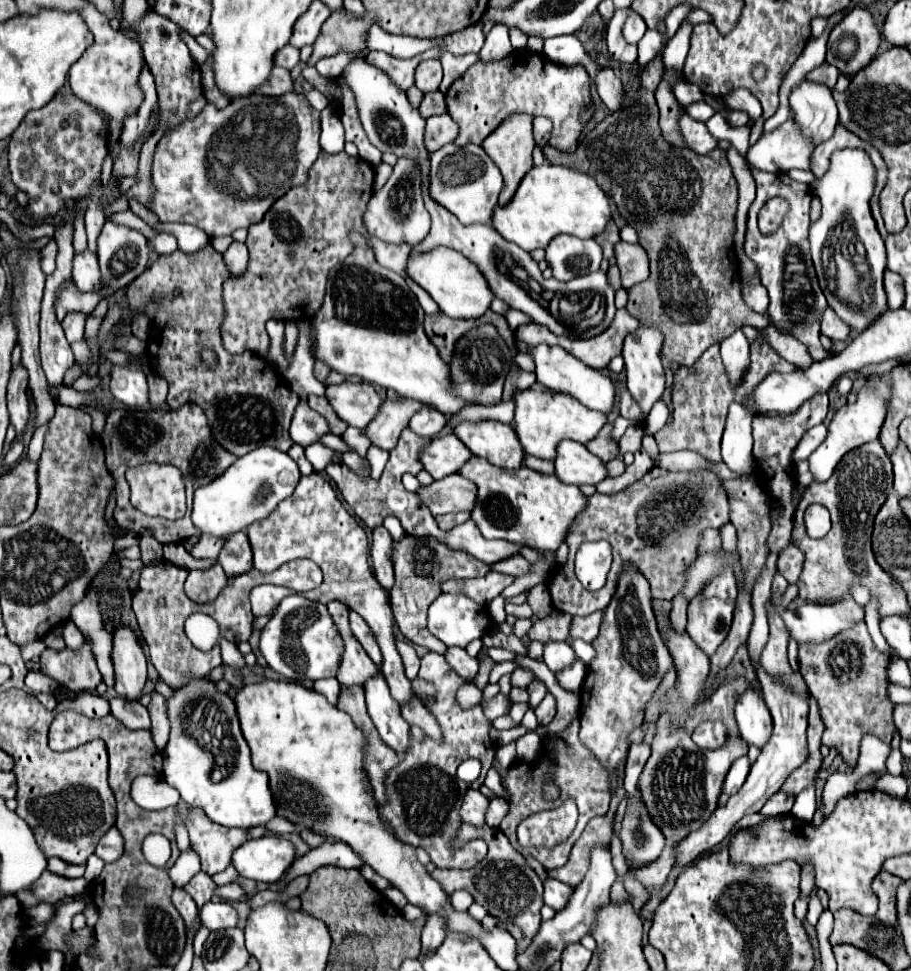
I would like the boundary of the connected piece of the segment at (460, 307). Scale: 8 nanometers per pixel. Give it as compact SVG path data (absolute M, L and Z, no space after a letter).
M437 247L427 253L417 253L409 257L407 271L411 279L433 297L439 309L453 319L477 319L491 307L493 295L487 287L487 279L483 279L483 273L475 267L475 263L471 263L467 257L459 255L453 249Z

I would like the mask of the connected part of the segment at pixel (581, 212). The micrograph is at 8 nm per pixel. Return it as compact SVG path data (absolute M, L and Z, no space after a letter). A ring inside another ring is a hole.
M539 165L521 179L511 203L497 205L491 221L503 239L517 243L525 251L533 251L545 249L553 237L563 233L579 239L595 237L605 229L609 219L609 199L593 177L561 165Z

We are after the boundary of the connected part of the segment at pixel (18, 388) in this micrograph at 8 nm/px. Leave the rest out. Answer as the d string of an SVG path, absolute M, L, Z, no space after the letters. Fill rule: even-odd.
M19 363L13 367L9 389L7 389L7 405L11 423L17 429L17 437L23 433L29 421L29 397L27 397L27 369Z

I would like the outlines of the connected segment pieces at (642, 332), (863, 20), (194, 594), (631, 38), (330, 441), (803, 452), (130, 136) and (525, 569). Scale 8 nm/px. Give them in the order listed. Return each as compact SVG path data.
M641 325L639 331L629 335L623 345L623 357L625 357L625 371L627 371L627 389L635 397L635 401L641 407L641 413L647 415L655 401L661 399L665 391L665 371L661 365L661 343L663 335L655 331L649 325Z
M855 7L841 19L841 23L833 27L827 41L827 63L837 67L839 73L843 75L855 75L857 71L865 69L873 61L873 57L877 55L879 43L881 43L881 31L877 29L873 15L865 7Z
M213 565L211 569L193 569L185 581L185 595L195 603L211 603L227 585L223 567Z
M631 11L629 19L627 19L625 27L623 27L623 37L625 37L629 43L639 43L641 37L645 35L645 31L647 31L647 25L643 23L643 19L641 19L635 11Z
M327 434L321 437L319 440L323 445L341 453L352 452L354 449L349 447L341 436L335 436L333 434Z
M815 425L815 427L811 427L811 429L803 435L803 439L799 441L797 449L793 451L793 461L807 459L807 457L811 455L811 451L815 451L815 449L823 443L825 437L827 437L827 427L825 427L825 425Z
M145 67L143 69L143 75L141 75L141 87L145 91L145 101L143 105L135 111L135 115L131 115L127 121L125 121L125 129L121 133L121 143L127 147L127 149L133 149L135 143L145 135L147 131L147 123L149 123L149 115L157 103L157 93L155 93L155 81L153 81L153 75L151 71Z
M515 555L511 559L505 559L505 561L499 561L499 563L491 565L491 569L493 571L501 571L505 575L519 577L519 575L527 575L531 571L531 563L527 559L523 559L521 555Z

